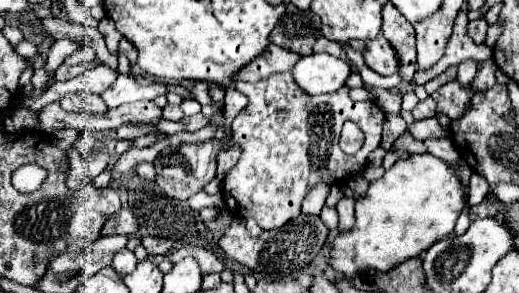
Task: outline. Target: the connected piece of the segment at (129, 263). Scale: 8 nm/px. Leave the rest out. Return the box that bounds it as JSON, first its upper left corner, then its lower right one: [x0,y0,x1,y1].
[111,248,137,276]

